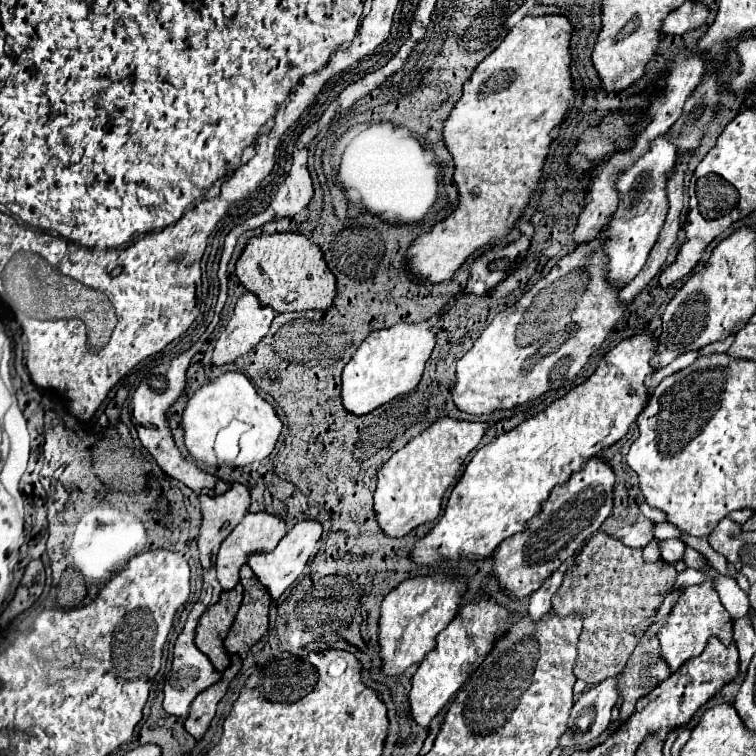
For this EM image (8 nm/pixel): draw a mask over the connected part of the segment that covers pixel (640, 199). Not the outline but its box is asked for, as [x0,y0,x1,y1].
[604,134,676,286]

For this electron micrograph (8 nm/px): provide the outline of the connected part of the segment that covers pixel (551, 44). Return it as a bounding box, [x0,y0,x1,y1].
[406,16,576,282]

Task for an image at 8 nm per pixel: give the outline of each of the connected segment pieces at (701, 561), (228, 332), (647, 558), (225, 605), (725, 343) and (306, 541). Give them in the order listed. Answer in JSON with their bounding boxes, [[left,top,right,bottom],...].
[[683,547,706,569],[212,292,276,366],[643,539,660,562],[196,584,242,672],[700,336,734,354],[248,520,322,600]]

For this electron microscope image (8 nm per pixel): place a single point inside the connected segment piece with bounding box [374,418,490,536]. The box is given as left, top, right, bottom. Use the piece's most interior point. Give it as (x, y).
(411, 484)

